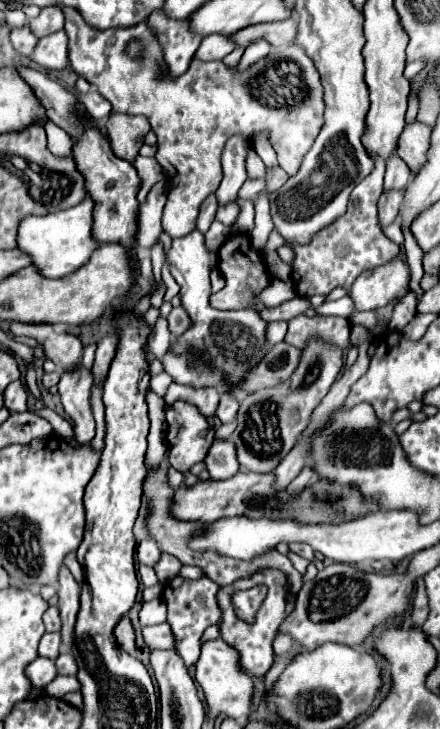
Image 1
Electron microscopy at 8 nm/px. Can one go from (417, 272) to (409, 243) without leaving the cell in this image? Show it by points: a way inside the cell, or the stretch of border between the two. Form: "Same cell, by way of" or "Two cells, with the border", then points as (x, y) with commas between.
Same cell, by way of (413, 258)

